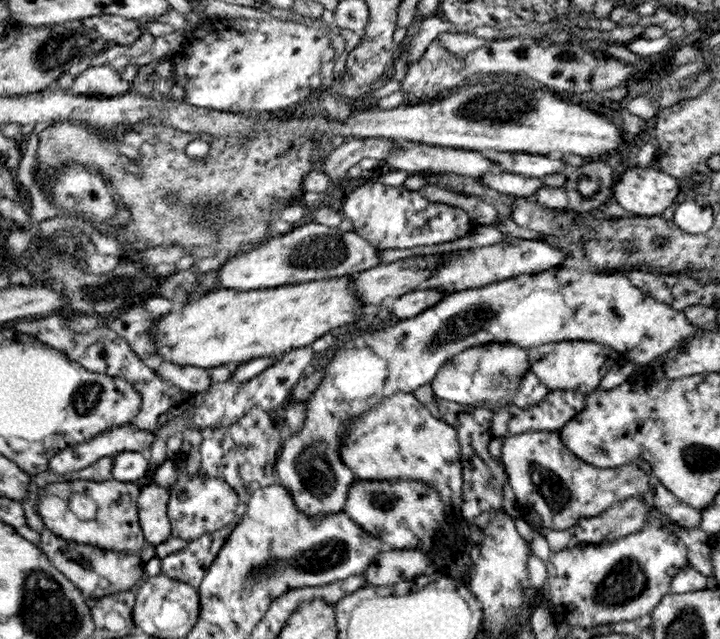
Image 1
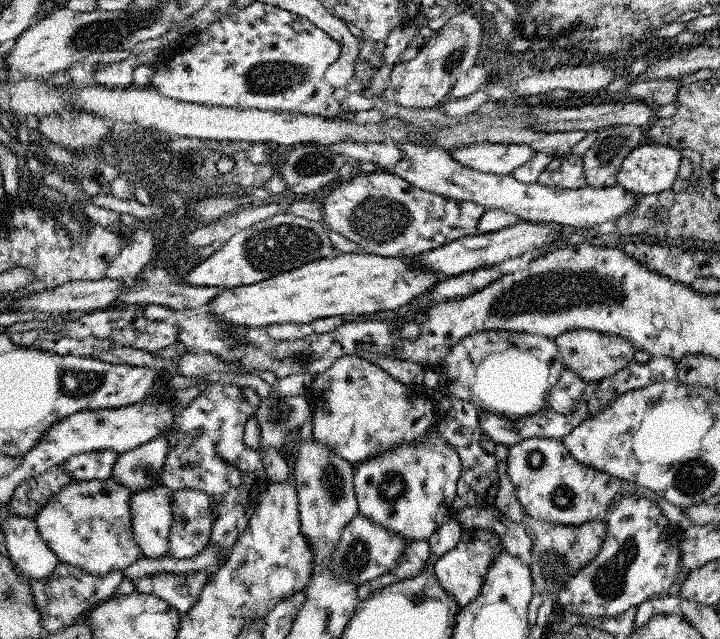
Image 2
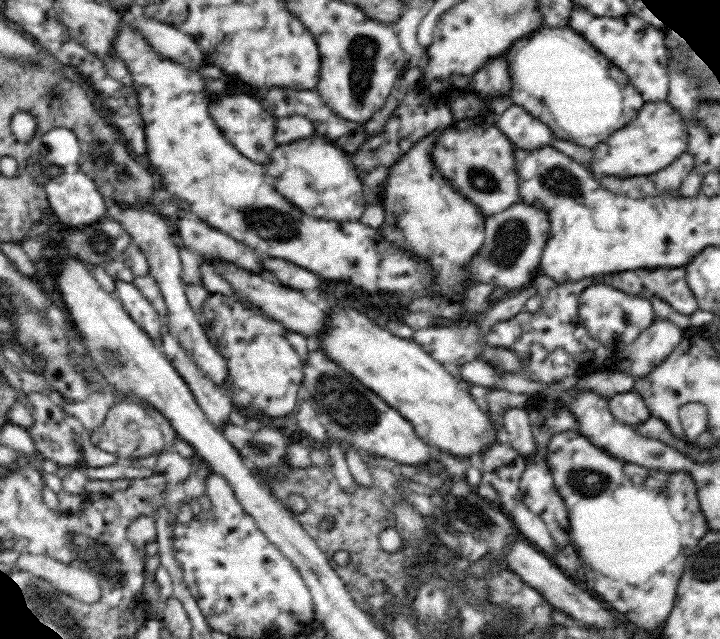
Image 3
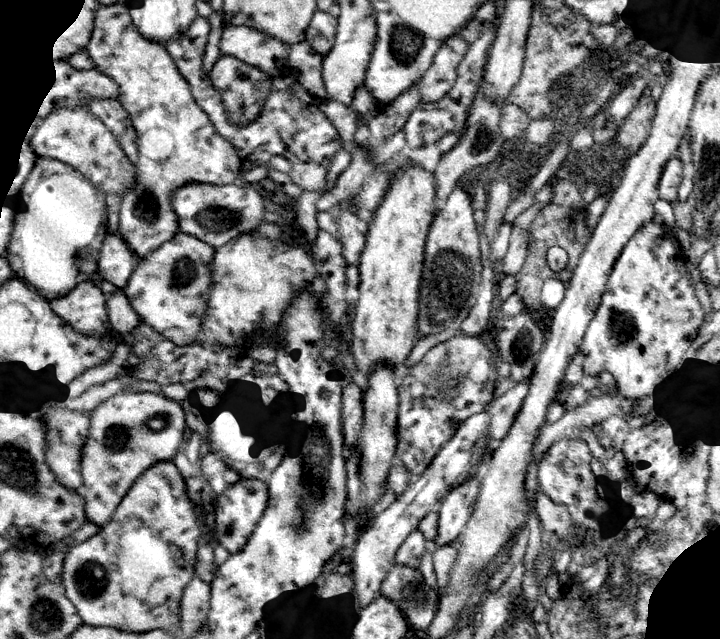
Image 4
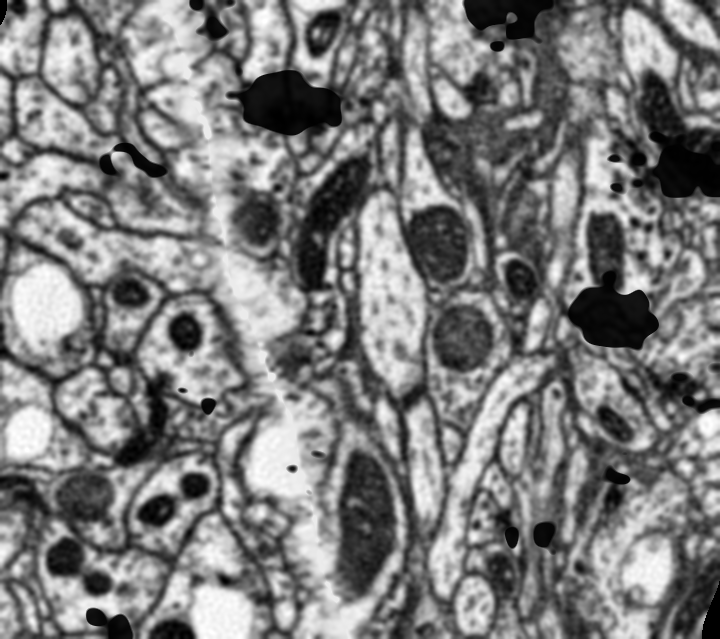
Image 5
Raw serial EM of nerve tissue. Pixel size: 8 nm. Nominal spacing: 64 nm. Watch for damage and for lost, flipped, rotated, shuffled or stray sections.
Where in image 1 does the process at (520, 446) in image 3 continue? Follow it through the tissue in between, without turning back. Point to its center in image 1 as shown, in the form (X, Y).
(189, 378)

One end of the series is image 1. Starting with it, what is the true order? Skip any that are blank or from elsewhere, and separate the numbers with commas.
1, 3, 4, 2, 5

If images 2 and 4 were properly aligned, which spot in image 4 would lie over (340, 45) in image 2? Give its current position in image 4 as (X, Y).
(632, 404)

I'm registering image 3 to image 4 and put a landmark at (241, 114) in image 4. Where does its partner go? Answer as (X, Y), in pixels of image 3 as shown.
(597, 305)

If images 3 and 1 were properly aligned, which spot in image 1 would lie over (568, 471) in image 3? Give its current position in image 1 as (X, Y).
(107, 388)

